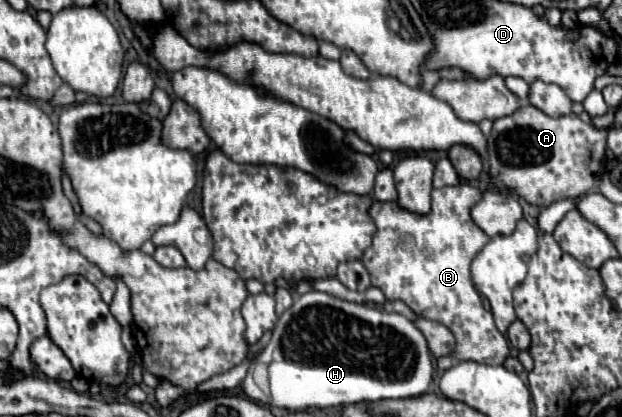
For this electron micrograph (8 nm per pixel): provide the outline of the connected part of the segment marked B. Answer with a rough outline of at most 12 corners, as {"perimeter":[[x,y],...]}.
{"perimeter":[[432,190],[418,216],[374,202],[362,262],[388,300],[456,336],[456,360],[508,342],[470,278],[490,240],[480,190]]}

